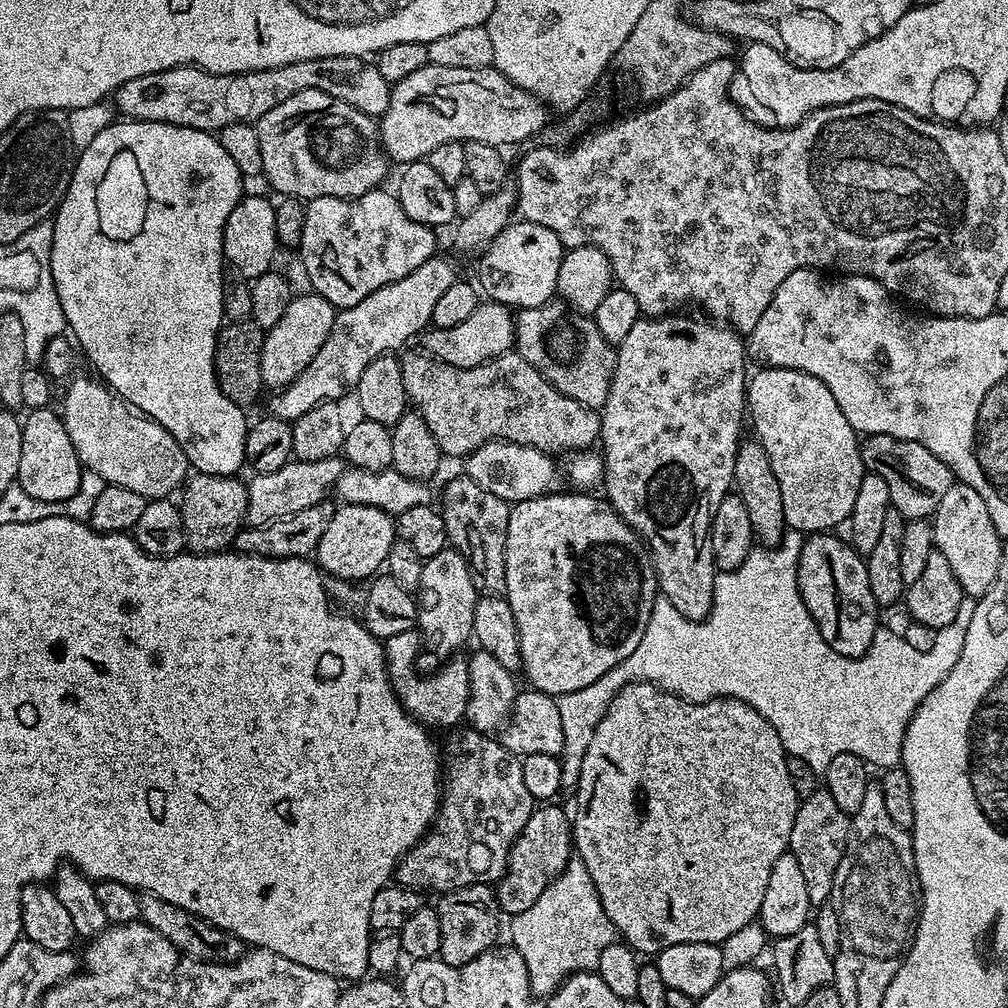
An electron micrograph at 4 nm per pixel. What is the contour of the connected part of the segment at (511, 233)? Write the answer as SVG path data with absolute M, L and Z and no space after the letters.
M523 218L517 219L504 228L479 257L479 291L489 301L507 304L512 310L541 308L556 296L558 266L562 266L565 251L554 230L546 230L546 226L538 226Z

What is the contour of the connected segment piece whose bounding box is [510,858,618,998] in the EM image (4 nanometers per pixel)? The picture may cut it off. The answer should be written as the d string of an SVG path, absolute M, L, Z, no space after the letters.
M578 858L570 859L562 874L551 880L546 890L542 890L542 894L538 894L538 902L534 902L530 910L522 910L517 916L511 917L510 923L512 923L511 947L522 956L522 962L528 971L528 986L531 995L536 998L549 996L562 981L576 972L595 969L599 965L602 950L613 944L618 936L615 926L602 910L602 902L598 898L590 874Z

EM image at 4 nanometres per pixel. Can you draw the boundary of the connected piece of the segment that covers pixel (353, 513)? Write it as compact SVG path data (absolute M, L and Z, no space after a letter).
M340 504L330 526L326 526L326 534L322 534L322 542L318 542L314 560L328 576L364 582L387 565L390 546L397 539L396 521L387 512L374 506Z

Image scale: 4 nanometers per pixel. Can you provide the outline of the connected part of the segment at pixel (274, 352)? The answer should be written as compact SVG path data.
M315 294L307 295L293 295L290 306L286 306L286 314L282 314L282 319L274 327L265 331L260 363L265 389L279 390L294 382L294 378L298 378L302 370L310 366L314 354L322 350L322 342L326 342L332 333L338 310L326 298Z

